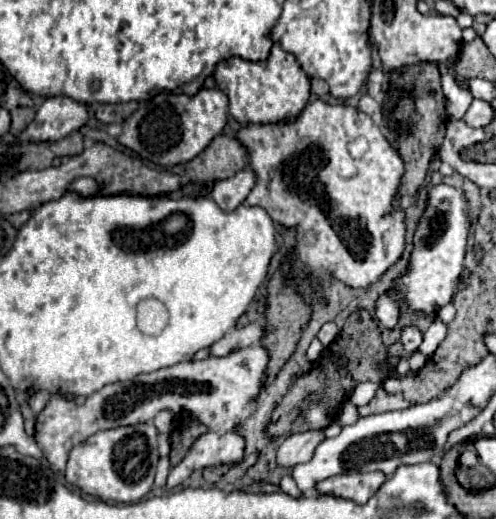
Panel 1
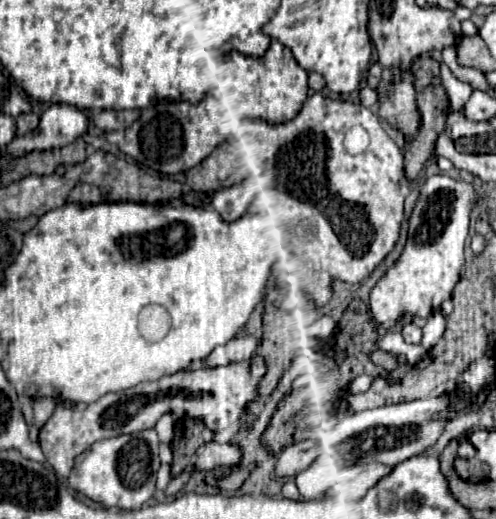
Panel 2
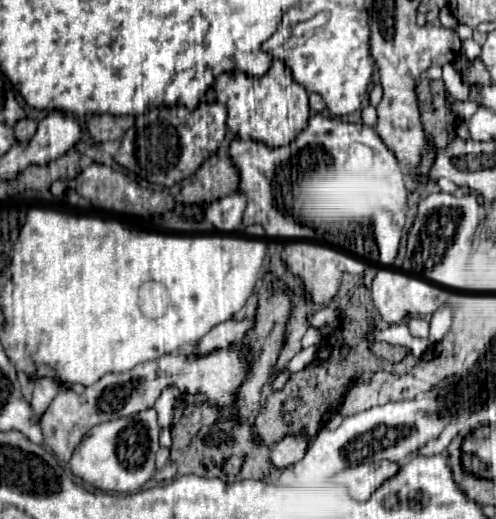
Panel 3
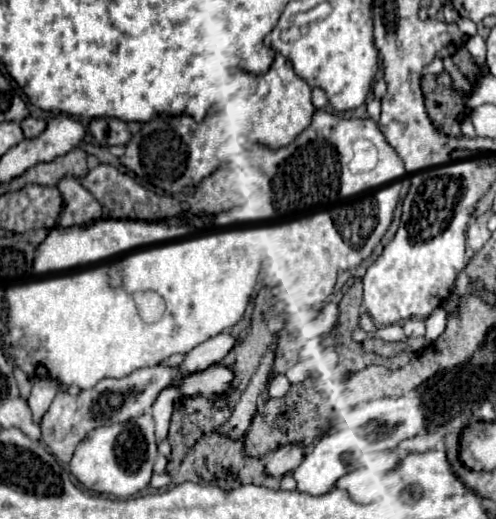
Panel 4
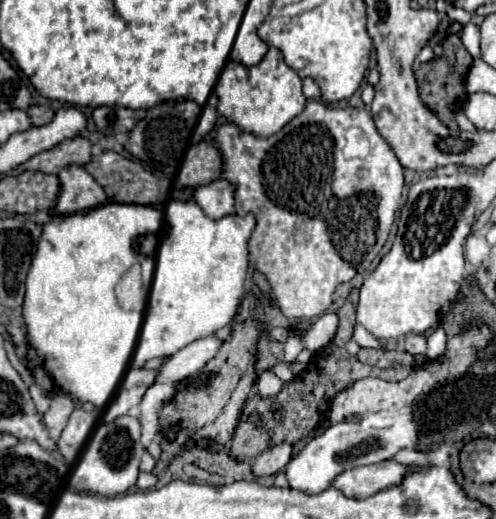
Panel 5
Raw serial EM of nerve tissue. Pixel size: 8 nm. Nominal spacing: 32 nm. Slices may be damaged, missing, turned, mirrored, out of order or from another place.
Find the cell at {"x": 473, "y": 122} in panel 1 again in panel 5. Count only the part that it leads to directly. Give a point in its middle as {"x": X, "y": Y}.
{"x": 485, "y": 112}

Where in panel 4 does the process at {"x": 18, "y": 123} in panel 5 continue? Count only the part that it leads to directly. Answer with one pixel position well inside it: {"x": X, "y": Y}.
{"x": 0, "y": 138}

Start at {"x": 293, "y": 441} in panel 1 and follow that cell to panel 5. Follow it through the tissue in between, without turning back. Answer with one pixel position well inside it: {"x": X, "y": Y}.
{"x": 274, "y": 461}

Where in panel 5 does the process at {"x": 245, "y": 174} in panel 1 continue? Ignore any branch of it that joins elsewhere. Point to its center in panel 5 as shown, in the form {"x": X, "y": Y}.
{"x": 216, "y": 200}

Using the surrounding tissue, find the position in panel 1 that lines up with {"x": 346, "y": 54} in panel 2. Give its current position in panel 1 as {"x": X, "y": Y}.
{"x": 348, "y": 61}

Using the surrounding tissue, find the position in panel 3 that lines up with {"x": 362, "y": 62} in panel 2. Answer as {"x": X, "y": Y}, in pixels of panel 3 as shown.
{"x": 362, "y": 82}

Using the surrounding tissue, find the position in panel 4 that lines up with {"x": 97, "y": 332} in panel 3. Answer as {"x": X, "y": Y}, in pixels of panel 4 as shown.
{"x": 94, "y": 335}

